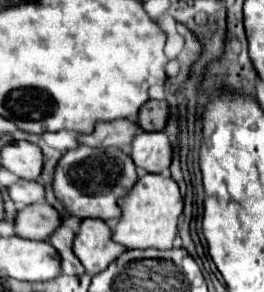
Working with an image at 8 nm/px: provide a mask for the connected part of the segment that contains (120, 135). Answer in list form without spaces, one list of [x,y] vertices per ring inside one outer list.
[[[116,119],[108,123],[96,123],[92,133],[78,135],[80,145],[88,147],[116,147],[124,153],[130,151],[130,143],[134,135],[140,131],[136,121],[130,119]]]

